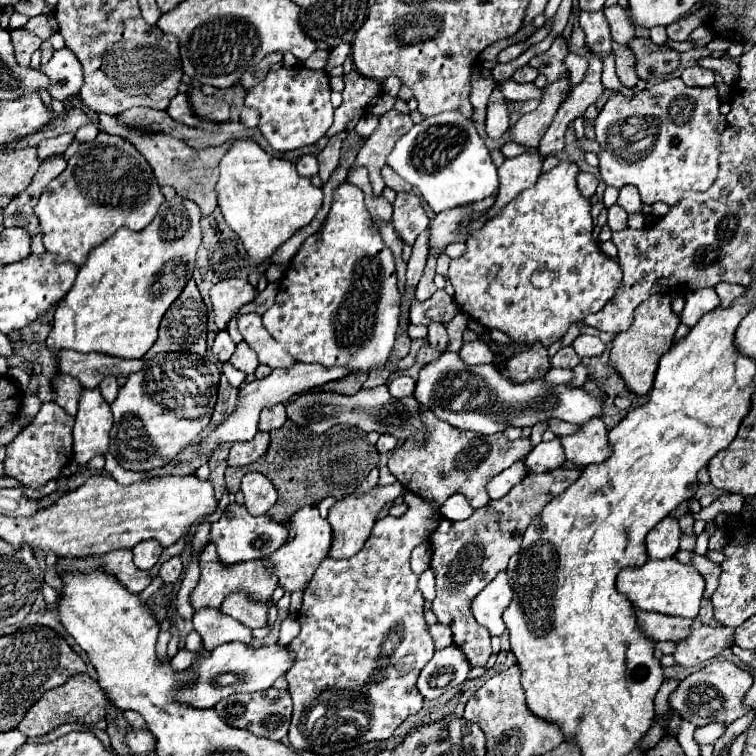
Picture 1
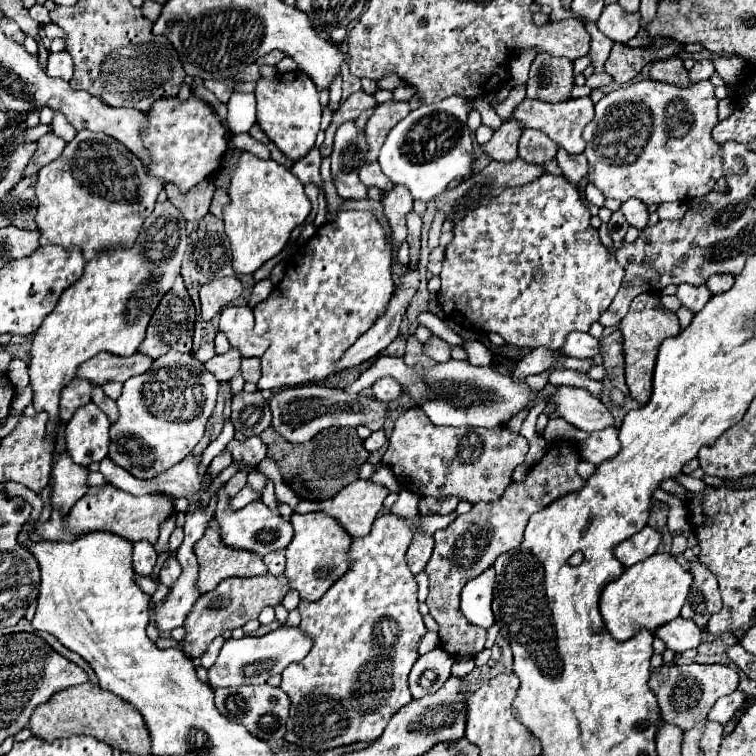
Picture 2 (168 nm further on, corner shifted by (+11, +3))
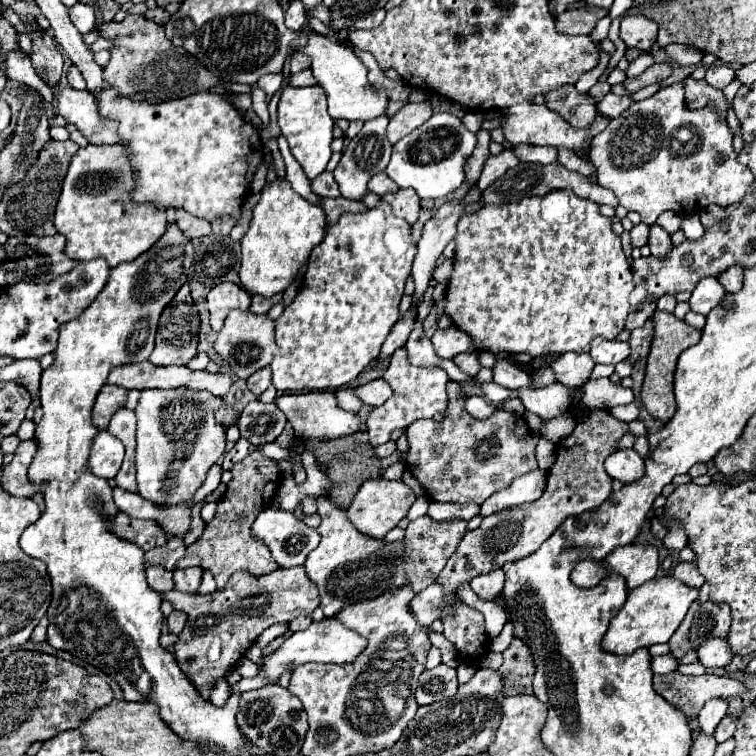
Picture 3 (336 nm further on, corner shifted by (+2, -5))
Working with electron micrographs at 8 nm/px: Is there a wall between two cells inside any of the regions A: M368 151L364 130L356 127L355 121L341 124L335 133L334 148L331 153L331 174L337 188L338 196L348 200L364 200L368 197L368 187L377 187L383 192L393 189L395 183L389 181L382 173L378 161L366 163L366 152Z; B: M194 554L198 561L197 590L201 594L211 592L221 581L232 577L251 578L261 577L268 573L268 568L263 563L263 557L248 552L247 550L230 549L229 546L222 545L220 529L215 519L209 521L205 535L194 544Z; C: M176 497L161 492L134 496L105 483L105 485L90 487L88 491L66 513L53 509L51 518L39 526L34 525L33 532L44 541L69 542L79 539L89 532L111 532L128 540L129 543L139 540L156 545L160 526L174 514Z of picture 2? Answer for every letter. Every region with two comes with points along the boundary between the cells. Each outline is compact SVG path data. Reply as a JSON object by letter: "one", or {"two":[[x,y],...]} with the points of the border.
{"A":{"two":[[366,163],[359,170],[358,177],[367,187]]},"B":"one","C":"one"}

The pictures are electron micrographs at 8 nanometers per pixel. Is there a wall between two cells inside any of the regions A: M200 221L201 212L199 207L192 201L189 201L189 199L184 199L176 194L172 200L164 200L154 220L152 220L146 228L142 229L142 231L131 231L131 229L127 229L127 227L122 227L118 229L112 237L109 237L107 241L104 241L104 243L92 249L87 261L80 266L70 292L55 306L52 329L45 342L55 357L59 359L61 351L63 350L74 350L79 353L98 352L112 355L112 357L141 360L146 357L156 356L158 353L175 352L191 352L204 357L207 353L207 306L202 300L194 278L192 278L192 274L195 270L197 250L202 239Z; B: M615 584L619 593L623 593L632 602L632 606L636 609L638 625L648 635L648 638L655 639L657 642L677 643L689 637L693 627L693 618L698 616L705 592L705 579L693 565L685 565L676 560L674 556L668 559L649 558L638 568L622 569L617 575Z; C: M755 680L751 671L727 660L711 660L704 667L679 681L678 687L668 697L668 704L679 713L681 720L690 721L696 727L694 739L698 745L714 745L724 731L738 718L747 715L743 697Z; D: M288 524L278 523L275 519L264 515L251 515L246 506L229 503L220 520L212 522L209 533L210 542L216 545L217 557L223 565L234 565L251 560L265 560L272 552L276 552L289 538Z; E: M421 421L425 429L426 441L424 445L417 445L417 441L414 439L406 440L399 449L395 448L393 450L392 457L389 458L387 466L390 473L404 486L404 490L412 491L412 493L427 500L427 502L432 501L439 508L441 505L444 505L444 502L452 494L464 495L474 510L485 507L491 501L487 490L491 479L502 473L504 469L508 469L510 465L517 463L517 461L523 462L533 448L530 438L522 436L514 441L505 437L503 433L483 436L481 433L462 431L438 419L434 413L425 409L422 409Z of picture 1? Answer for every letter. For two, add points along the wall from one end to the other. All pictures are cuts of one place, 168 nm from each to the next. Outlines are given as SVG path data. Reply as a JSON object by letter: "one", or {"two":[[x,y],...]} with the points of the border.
{"A":{"two":[[191,277],[161,317],[155,341],[147,352],[148,356]]},"B":{"two":[[636,610],[641,609],[692,618]]},"C":{"two":[[727,725],[711,722],[696,728]]},"D":"one","E":"one"}

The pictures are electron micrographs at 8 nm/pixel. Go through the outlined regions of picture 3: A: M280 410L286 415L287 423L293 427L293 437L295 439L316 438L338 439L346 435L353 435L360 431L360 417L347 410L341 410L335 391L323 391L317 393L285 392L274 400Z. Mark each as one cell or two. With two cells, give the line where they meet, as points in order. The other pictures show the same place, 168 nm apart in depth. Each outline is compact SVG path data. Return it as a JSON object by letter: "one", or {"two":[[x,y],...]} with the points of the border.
{"A":"one"}

